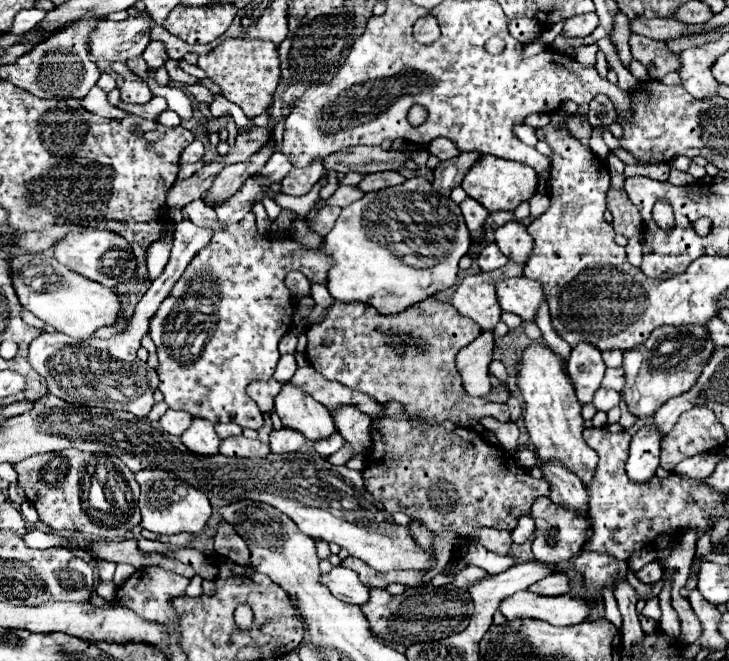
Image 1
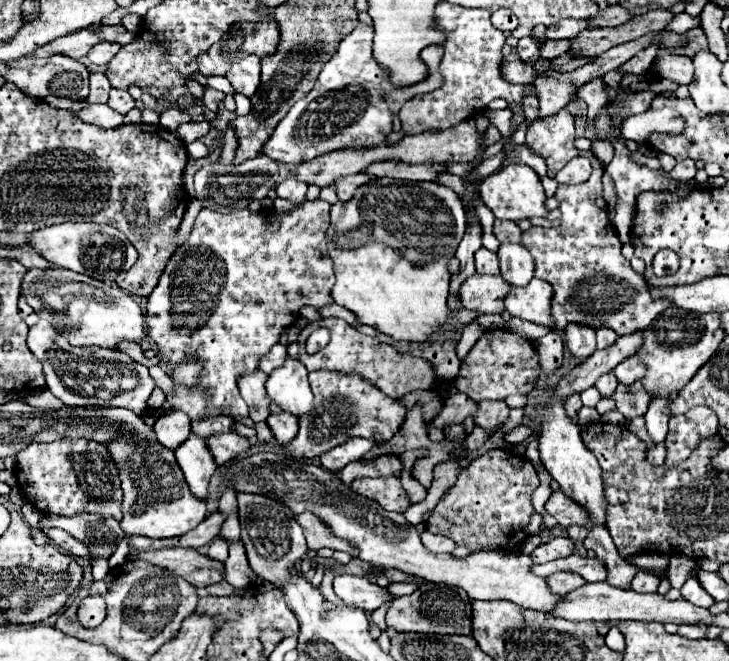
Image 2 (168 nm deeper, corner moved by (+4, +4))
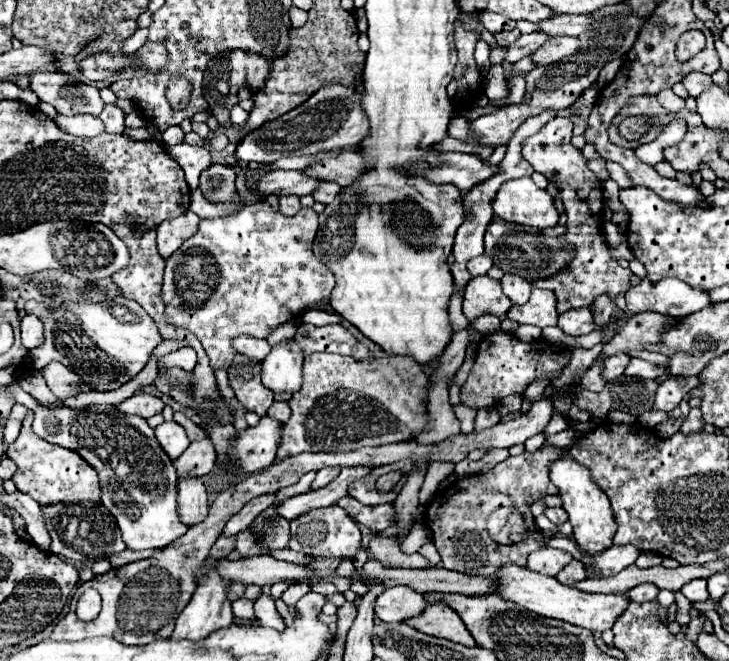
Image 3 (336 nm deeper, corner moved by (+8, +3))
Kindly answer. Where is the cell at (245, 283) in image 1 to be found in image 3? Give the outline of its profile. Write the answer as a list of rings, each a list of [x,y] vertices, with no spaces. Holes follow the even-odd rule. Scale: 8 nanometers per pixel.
[[[260,201],[260,203],[254,203],[254,205],[246,205],[242,207],[238,213],[234,213],[232,217],[222,217],[222,219],[206,219],[200,223],[200,229],[194,237],[190,237],[188,241],[182,243],[182,247],[172,253],[172,257],[168,257],[166,261],[166,275],[164,275],[164,285],[162,285],[162,301],[166,305],[166,319],[170,325],[176,325],[176,327],[186,327],[190,329],[204,345],[208,357],[210,357],[210,363],[212,363],[212,369],[228,369],[228,365],[232,363],[232,357],[236,355],[236,351],[232,349],[232,339],[240,333],[246,333],[246,335],[252,335],[252,337],[268,337],[278,325],[286,323],[286,321],[292,321],[296,317],[300,317],[304,313],[304,309],[308,309],[310,305],[320,305],[320,303],[328,303],[328,297],[330,297],[330,291],[334,289],[334,275],[332,271],[312,253],[312,243],[314,243],[314,237],[316,237],[316,231],[318,231],[318,215],[308,207],[302,207],[298,215],[294,217],[284,217],[282,213],[278,211],[272,211],[272,207],[266,203],[266,201]]]

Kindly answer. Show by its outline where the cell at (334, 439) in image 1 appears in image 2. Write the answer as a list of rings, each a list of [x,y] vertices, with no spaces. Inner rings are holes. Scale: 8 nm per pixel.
[[[314,370],[314,372],[308,374],[308,380],[310,380],[310,386],[312,386],[312,392],[314,392],[314,406],[316,406],[314,408],[314,420],[316,422],[300,422],[298,436],[290,444],[284,444],[284,450],[288,454],[292,454],[294,458],[314,458],[314,456],[320,456],[320,454],[328,452],[330,448],[334,448],[334,446],[338,446],[338,444],[346,442],[348,438],[354,438],[354,436],[362,436],[362,438],[374,440],[378,444],[384,444],[398,432],[400,424],[404,422],[404,416],[406,416],[404,406],[398,400],[388,398],[384,392],[380,392],[378,388],[374,388],[370,382],[362,380],[356,374],[344,376],[340,372]]]

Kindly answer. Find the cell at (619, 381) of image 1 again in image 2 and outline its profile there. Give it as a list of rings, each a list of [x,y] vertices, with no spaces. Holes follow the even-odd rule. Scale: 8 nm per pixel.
[[[628,358],[620,362],[612,372],[620,384],[632,384],[644,376],[644,364],[640,364],[638,358]]]

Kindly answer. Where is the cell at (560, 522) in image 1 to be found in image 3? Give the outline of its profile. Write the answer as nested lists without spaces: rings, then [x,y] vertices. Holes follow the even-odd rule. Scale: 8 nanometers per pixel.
[[[542,547],[528,557],[528,569],[536,571],[536,573],[544,573],[548,577],[556,577],[556,573],[560,569],[564,569],[570,561],[572,561],[572,555],[566,551]]]

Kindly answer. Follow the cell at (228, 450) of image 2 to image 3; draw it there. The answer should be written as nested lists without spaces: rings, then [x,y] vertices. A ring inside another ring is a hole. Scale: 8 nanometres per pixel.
[[[210,439],[190,443],[190,447],[182,453],[182,457],[174,459],[178,481],[182,481],[184,477],[208,475],[214,467],[214,461],[216,461],[216,451]]]

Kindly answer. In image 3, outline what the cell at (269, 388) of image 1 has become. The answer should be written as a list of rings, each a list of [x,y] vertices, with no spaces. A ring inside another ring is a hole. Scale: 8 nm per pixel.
[[[236,353],[236,359],[232,359],[232,365],[228,367],[228,383],[236,399],[248,411],[264,417],[274,401],[274,393],[262,385],[260,367],[258,361],[248,361],[248,357]]]

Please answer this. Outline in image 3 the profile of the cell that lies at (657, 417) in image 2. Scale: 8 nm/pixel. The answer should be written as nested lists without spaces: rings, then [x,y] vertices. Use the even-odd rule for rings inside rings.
[[[668,375],[660,385],[658,385],[658,393],[656,393],[656,409],[658,411],[674,411],[676,405],[680,405],[680,401],[694,389],[700,385],[698,377],[672,377]]]

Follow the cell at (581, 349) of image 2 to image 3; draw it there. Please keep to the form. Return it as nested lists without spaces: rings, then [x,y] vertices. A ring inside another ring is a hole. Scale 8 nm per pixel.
[[[570,309],[568,313],[562,313],[558,317],[558,327],[572,337],[578,335],[586,335],[590,331],[594,331],[594,317],[590,313],[590,309]]]

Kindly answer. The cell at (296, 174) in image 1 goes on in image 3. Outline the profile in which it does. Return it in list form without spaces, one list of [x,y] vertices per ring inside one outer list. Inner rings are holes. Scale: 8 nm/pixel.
[[[280,197],[280,213],[286,217],[292,217],[300,211],[300,199],[298,197]]]

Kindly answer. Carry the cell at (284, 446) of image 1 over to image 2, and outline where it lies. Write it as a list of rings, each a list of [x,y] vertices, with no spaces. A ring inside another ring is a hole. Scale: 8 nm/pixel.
[[[278,412],[278,414],[270,414],[266,424],[270,426],[274,440],[278,444],[288,444],[290,440],[294,440],[296,432],[298,432],[298,418],[288,414],[288,412]]]

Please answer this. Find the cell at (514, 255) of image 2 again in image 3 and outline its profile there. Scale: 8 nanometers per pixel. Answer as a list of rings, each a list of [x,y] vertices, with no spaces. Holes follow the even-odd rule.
[[[504,275],[500,283],[502,283],[504,293],[510,297],[510,301],[514,305],[524,305],[528,301],[532,285],[526,279],[522,279],[520,275]]]

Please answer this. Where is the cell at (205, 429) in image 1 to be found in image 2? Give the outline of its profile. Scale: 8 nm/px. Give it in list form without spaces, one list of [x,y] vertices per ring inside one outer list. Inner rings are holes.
[[[192,432],[188,436],[188,440],[184,444],[180,444],[180,448],[174,450],[174,456],[186,476],[190,490],[198,498],[206,500],[208,482],[216,470],[216,462],[212,460],[212,452],[208,450],[206,438]]]

